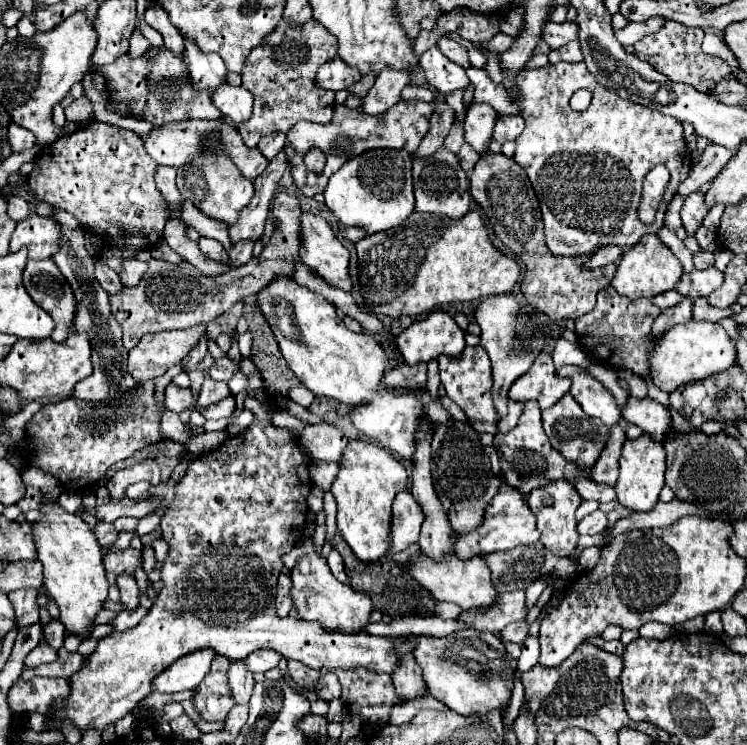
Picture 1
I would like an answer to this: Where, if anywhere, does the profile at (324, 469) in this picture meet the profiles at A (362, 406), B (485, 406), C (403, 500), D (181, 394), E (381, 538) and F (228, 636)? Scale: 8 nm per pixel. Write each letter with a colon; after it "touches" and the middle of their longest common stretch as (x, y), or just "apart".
A: apart
B: apart
C: apart
D: apart
E: touches (335, 476)
F: touches (309, 473)

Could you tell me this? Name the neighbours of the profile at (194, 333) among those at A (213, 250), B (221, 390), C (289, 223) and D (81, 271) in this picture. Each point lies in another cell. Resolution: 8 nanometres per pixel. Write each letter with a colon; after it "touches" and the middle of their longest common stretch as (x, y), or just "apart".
A: apart
B: apart
C: touches (166, 329)
D: touches (128, 370)

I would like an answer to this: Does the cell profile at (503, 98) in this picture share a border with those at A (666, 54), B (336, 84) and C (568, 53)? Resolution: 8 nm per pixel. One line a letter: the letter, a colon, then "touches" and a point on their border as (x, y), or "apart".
A: apart
B: apart
C: apart

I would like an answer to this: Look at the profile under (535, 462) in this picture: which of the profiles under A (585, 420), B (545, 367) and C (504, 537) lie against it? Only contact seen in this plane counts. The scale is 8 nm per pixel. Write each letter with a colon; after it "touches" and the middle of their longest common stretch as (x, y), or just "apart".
A: touches (557, 449)
B: touches (534, 401)
C: touches (512, 486)

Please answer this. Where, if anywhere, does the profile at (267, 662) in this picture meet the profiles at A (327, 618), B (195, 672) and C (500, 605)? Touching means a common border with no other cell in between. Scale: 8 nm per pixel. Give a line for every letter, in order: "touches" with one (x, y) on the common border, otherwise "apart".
A: apart
B: apart
C: apart

